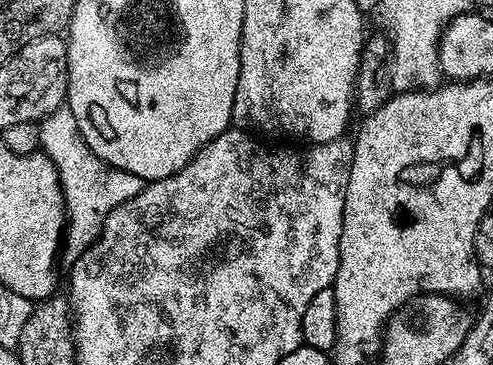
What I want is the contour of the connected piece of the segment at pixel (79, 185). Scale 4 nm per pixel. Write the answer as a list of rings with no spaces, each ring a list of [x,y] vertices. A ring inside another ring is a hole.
[[[68,106],[56,108],[39,123],[40,151],[51,158],[65,195],[67,223],[63,233],[63,252],[69,258],[76,258],[82,256],[99,238],[103,222],[107,222],[107,214],[111,214],[115,206],[135,198],[135,194],[145,188],[146,181],[140,180],[135,174],[127,174],[127,170],[112,168],[100,160],[79,134],[79,122],[75,122],[75,114],[71,114]]]

